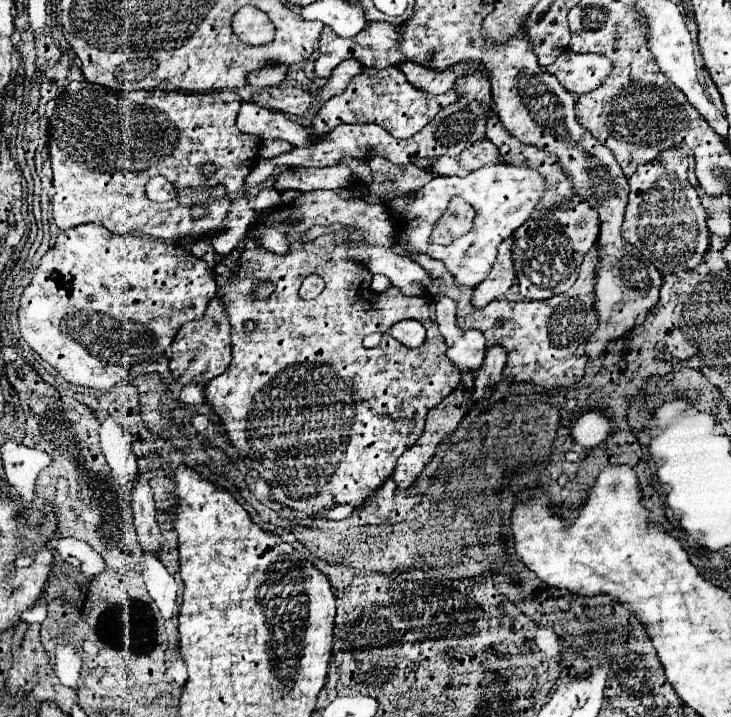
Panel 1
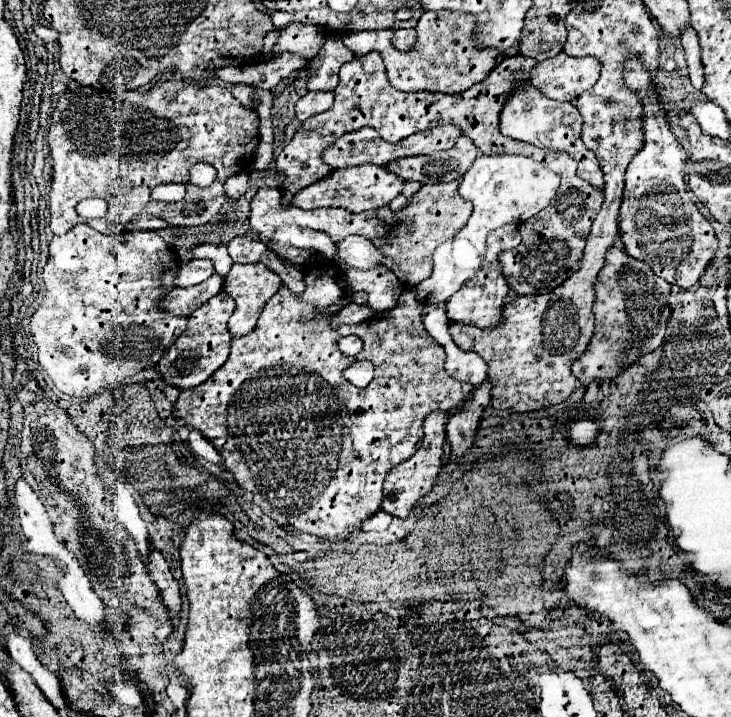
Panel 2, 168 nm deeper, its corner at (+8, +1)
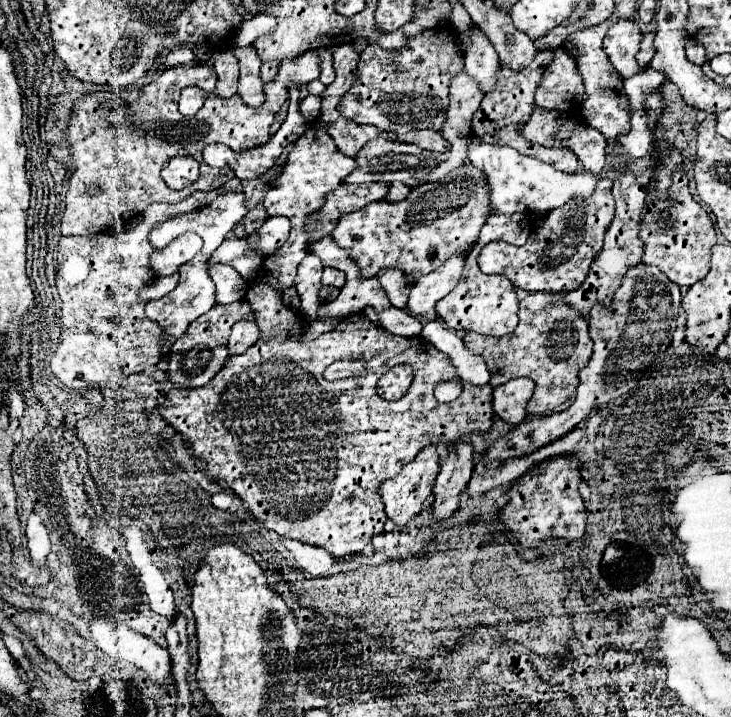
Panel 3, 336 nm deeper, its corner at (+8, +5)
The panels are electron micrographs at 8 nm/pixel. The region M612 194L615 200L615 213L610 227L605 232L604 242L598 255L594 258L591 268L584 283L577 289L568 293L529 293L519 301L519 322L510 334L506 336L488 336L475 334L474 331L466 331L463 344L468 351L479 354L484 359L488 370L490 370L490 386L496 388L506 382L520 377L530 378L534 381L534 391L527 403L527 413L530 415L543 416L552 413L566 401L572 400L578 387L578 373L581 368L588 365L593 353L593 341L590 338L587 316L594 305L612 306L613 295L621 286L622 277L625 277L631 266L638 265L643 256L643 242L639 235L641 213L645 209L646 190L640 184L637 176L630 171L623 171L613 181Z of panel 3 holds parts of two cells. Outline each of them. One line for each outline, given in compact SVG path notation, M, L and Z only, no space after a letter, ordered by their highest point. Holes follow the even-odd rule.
M623 171L623 174L613 181L612 194L615 200L614 219L605 232L602 248L594 258L584 283L577 290L565 293L563 297L563 302L567 302L567 305L583 317L589 316L594 305L612 306L614 292L621 286L622 277L625 277L631 266L638 265L643 256L639 225L641 213L645 209L645 186L638 182L636 175Z
M529 293L519 301L519 322L510 334L506 336L488 336L475 334L474 331L466 331L463 344L468 351L479 354L484 359L488 370L490 370L490 386L496 388L506 382L520 377L530 378L534 381L534 391L527 403L527 413L530 415L543 416L552 413L566 401L572 400L578 387L578 373L581 368L588 365L593 353L593 341L590 338L587 317L583 317L567 302L563 302L565 293Z

